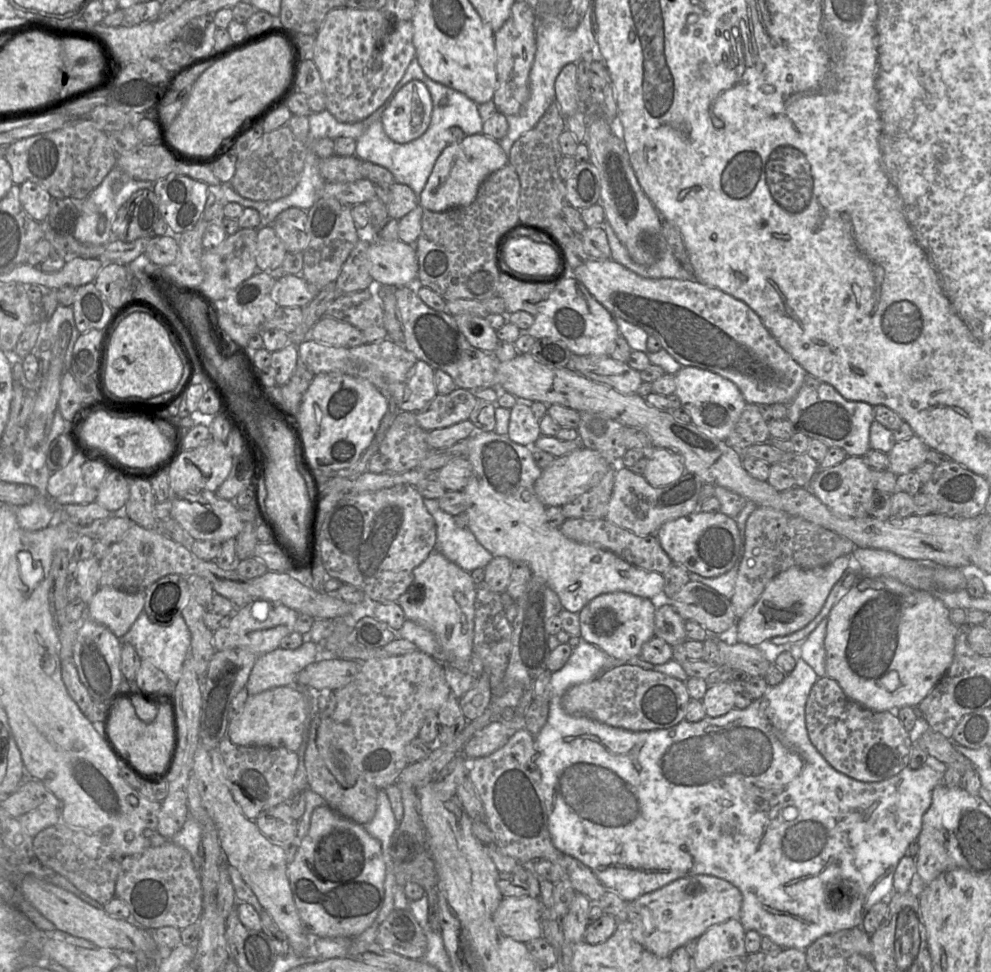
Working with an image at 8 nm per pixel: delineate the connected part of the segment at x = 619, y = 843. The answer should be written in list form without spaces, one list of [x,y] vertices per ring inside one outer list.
[[[581,639],[573,649],[567,663],[551,674],[551,699],[548,719],[535,736],[536,763],[541,772],[544,800],[548,813],[548,830],[553,845],[587,866],[607,891],[612,891],[626,902],[653,892],[666,884],[687,876],[710,875],[730,882],[743,896],[740,922],[746,931],[755,930],[780,947],[806,950],[818,938],[841,930],[861,927],[870,908],[887,901],[894,892],[893,877],[900,859],[906,855],[909,844],[917,840],[922,829],[923,816],[932,801],[933,789],[943,783],[944,774],[924,764],[919,769],[904,768],[895,776],[880,782],[862,782],[836,771],[811,743],[805,724],[805,706],[818,676],[802,658],[795,668],[777,686],[770,687],[760,699],[745,709],[733,709],[719,717],[706,716],[698,722],[683,720],[678,724],[652,731],[631,732],[610,727],[587,717],[574,717],[562,707],[562,697],[572,686],[590,682],[602,672],[620,665],[636,665],[646,670],[658,671],[681,681],[689,678],[682,666],[671,659],[664,664],[652,664],[640,656],[628,660],[616,659],[597,646]]]

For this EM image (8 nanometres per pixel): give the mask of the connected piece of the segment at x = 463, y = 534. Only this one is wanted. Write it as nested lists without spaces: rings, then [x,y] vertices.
[[[424,498],[423,502],[435,520],[435,550],[469,573],[477,568],[485,568],[494,556],[474,534],[468,528],[458,527],[454,516],[443,511],[437,499]]]

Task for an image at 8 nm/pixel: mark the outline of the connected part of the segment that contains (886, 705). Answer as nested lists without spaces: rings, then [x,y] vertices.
[[[891,577],[858,578],[849,592],[845,594],[831,609],[827,617],[825,636],[826,676],[834,679],[846,696],[859,705],[873,711],[891,711],[905,706],[916,708],[933,687],[940,681],[952,663],[954,656],[955,638],[959,627],[949,618],[949,609],[930,592],[909,587]]]

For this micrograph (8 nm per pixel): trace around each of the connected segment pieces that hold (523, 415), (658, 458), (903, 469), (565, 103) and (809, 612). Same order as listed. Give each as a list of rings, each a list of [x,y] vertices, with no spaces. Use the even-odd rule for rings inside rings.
[[[516,403],[510,410],[509,439],[526,447],[534,445],[542,434],[540,422],[535,418],[531,407],[525,403]]]
[[[652,447],[646,450],[648,460],[643,477],[653,487],[669,485],[685,473],[685,465],[681,456],[665,448]]]
[[[917,435],[894,443],[888,453],[888,470],[895,475],[914,471],[927,461],[928,447]]]
[[[569,63],[561,70],[555,81],[555,94],[565,118],[583,110],[578,98],[577,63]]]
[[[845,555],[820,568],[792,567],[779,573],[767,584],[756,604],[738,619],[738,642],[757,646],[804,628],[820,612],[831,589],[851,564],[852,555]]]

